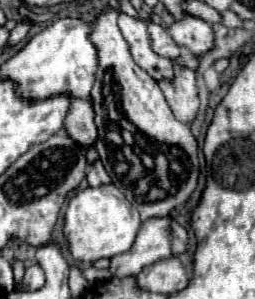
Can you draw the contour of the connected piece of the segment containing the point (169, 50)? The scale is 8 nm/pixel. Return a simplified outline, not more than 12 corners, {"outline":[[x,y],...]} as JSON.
{"outline":[[155,23],[147,25],[151,49],[175,59],[181,49],[169,31]]}

